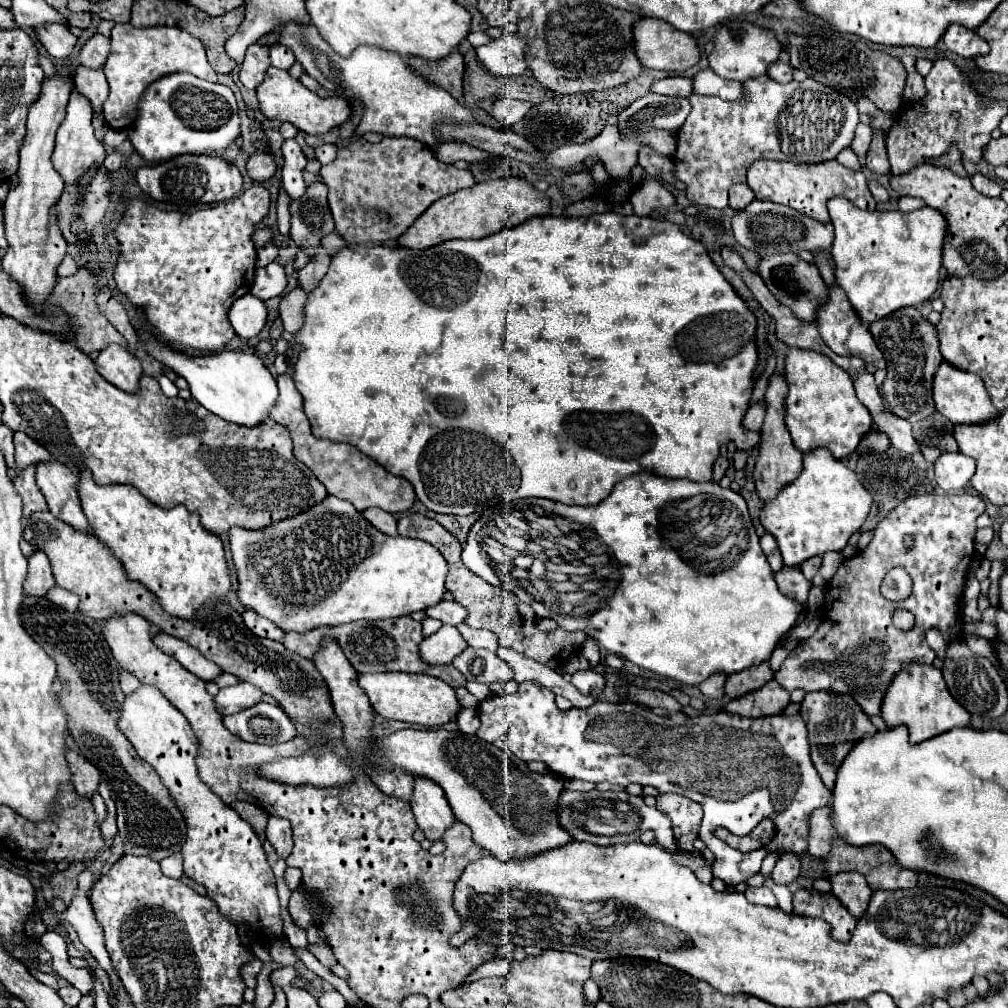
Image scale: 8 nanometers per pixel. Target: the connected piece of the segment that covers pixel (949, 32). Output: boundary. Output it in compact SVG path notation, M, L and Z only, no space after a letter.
M950 25L942 37L944 45L962 57L978 57L990 51L990 45L972 29L964 29L960 25Z

